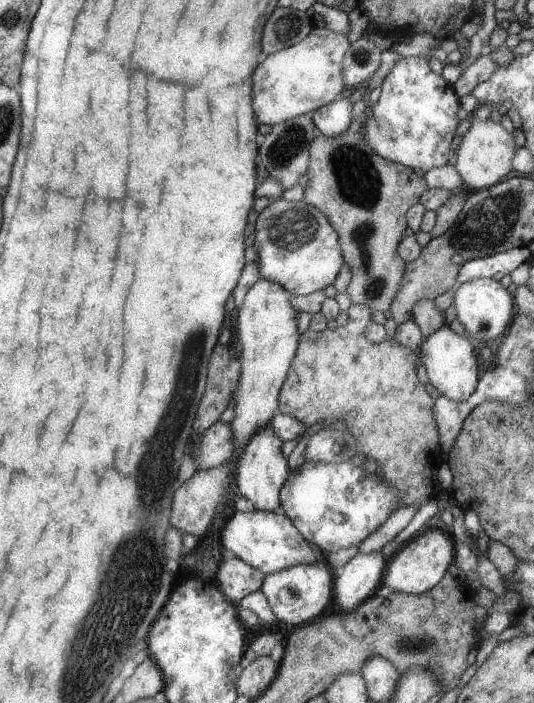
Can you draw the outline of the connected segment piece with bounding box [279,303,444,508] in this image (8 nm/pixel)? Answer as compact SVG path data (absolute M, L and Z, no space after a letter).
M353 304L348 309L348 323L335 330L322 332L306 331L301 335L296 359L290 366L286 380L281 389L279 410L284 416L292 416L306 428L319 420L330 420L335 427L348 430L356 442L358 453L364 454L366 460L372 458L377 465L380 480L384 478L400 496L400 506L419 506L430 502L430 498L441 492L436 488L438 468L442 466L443 452L438 444L438 424L434 418L434 398L416 378L416 360L419 346L402 346L394 339L386 338L379 344L370 344L364 330L369 327L372 310L364 304Z

